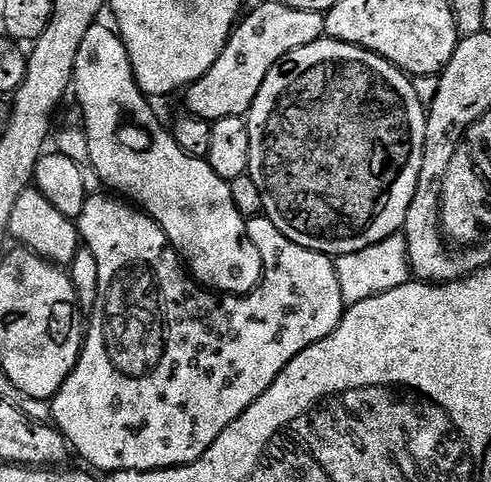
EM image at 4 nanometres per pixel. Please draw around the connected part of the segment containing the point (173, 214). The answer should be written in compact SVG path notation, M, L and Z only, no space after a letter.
M92 33L82 39L75 62L73 99L74 95L83 114L81 126L87 132L89 157L100 184L108 192L146 211L149 218L161 225L165 237L169 237L196 283L225 295L247 295L254 291L263 278L263 262L261 253L257 253L257 245L253 245L253 241L246 236L247 225L243 214L237 205L233 205L230 182L217 177L206 159L189 157L184 153L177 145L174 134L159 124L151 108L152 100L137 85L133 65L118 34Z

